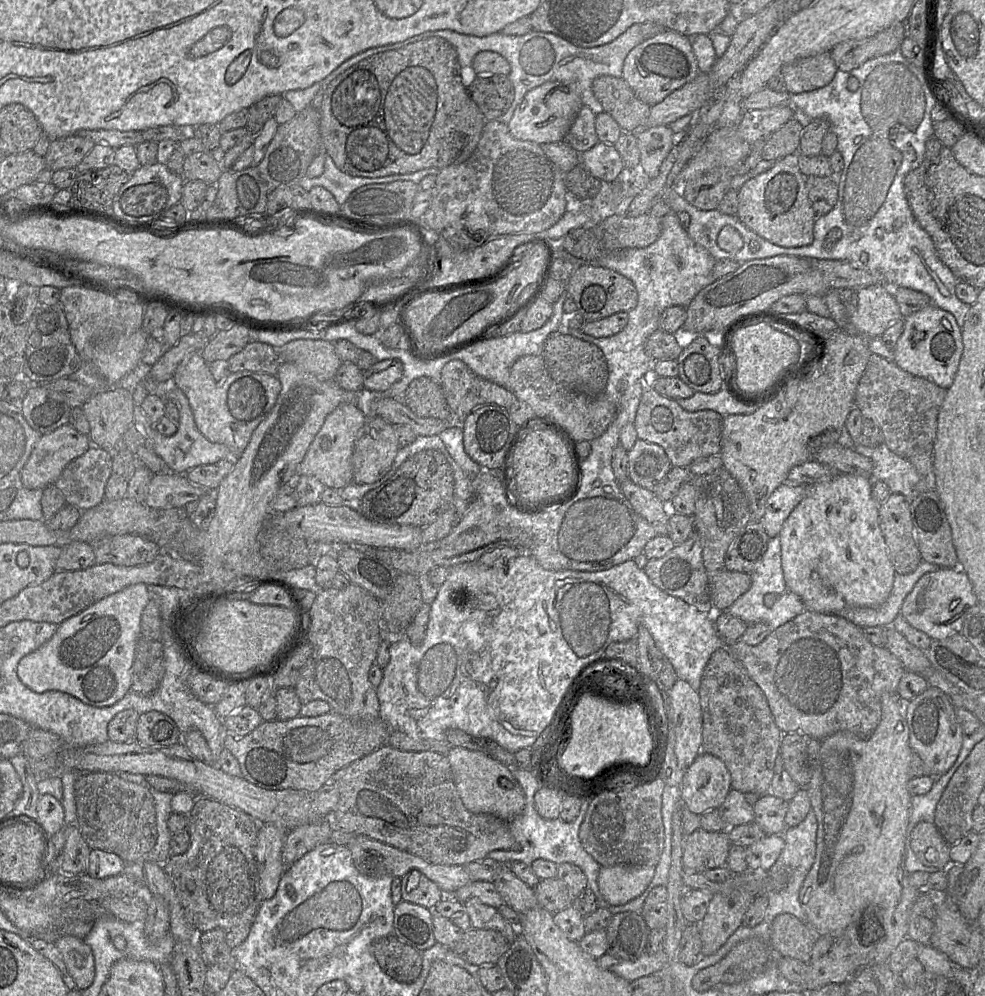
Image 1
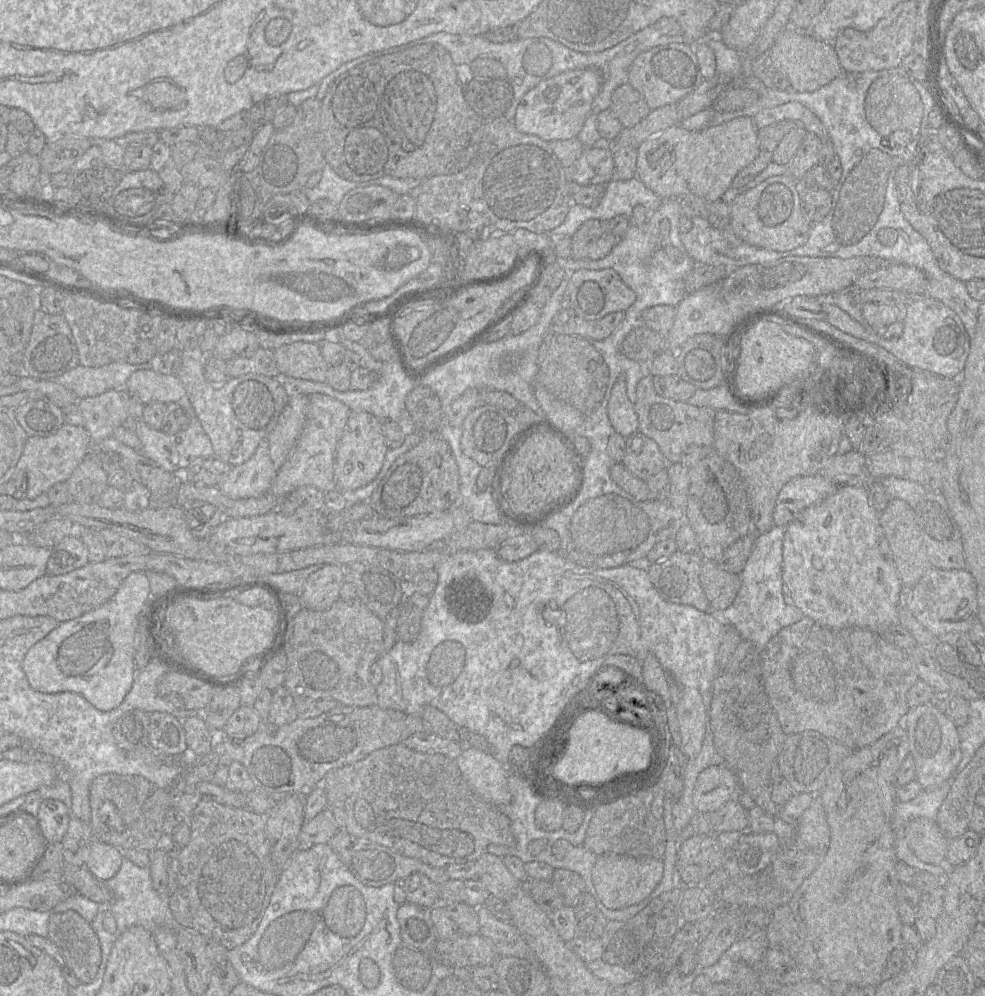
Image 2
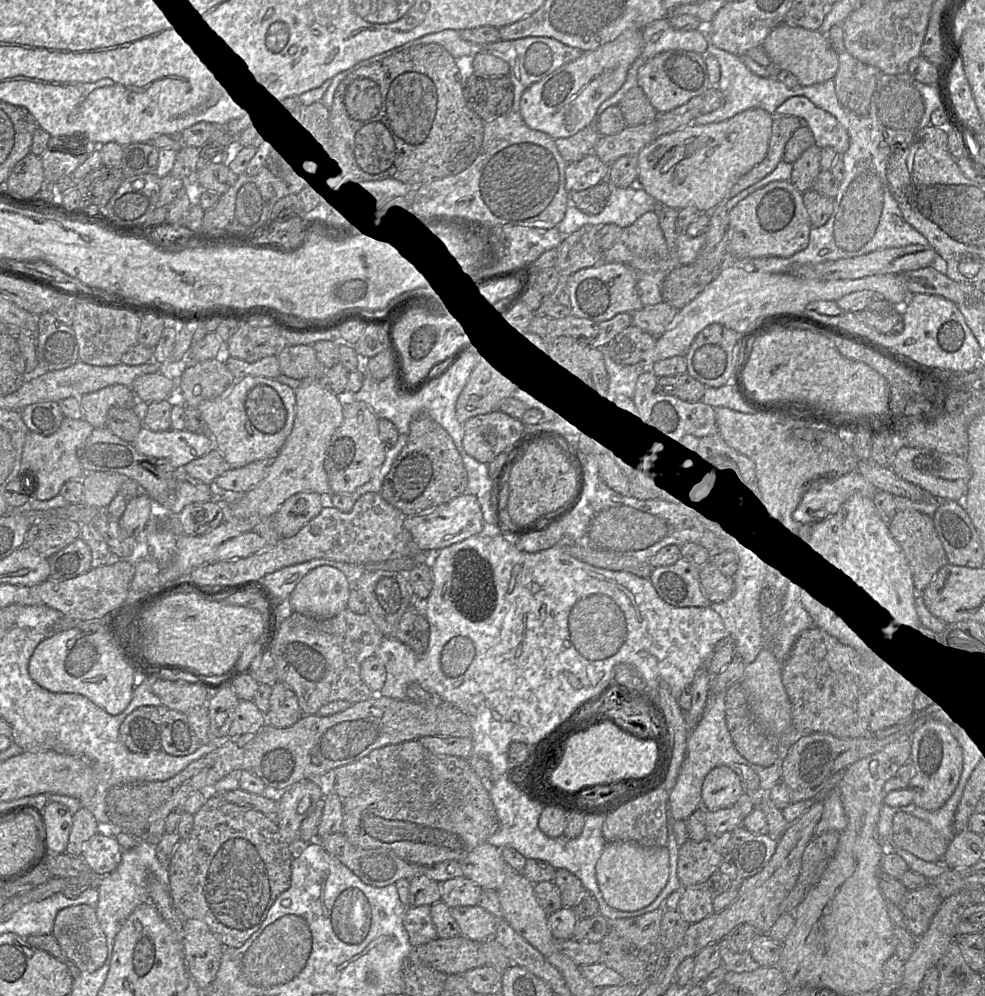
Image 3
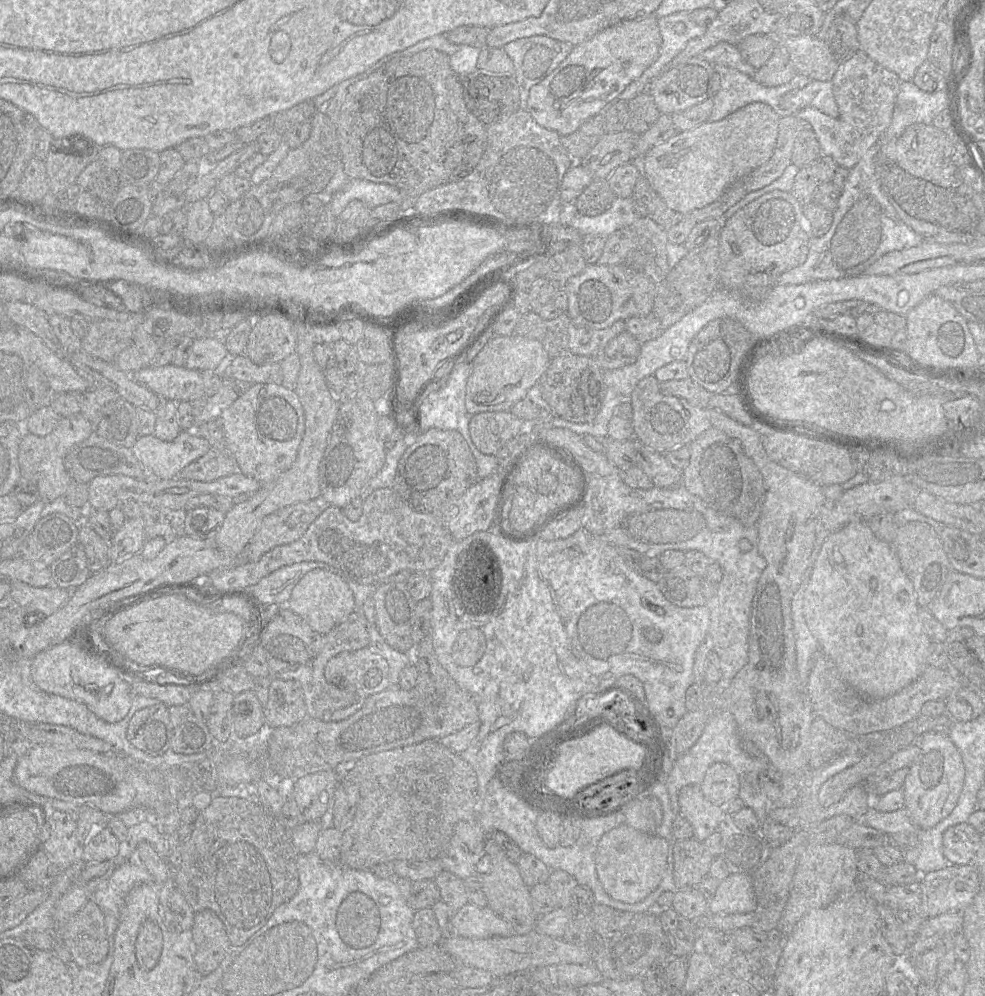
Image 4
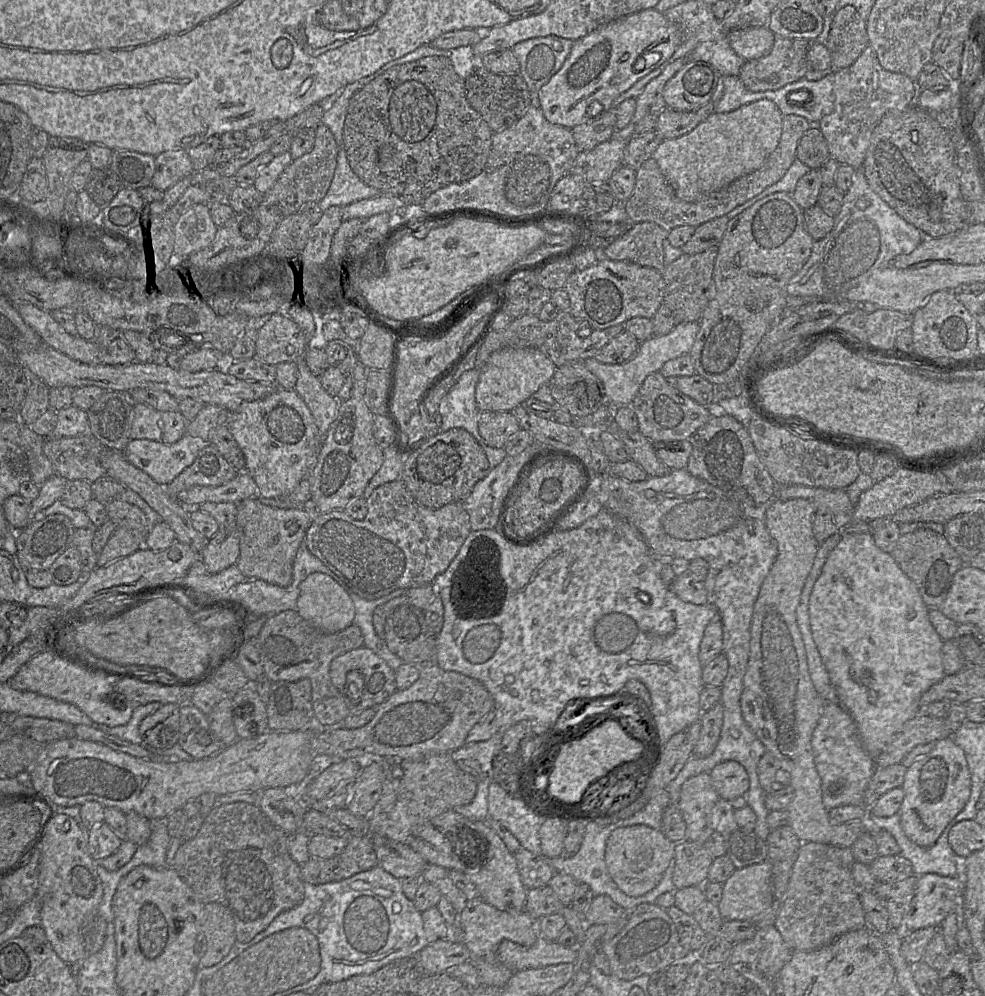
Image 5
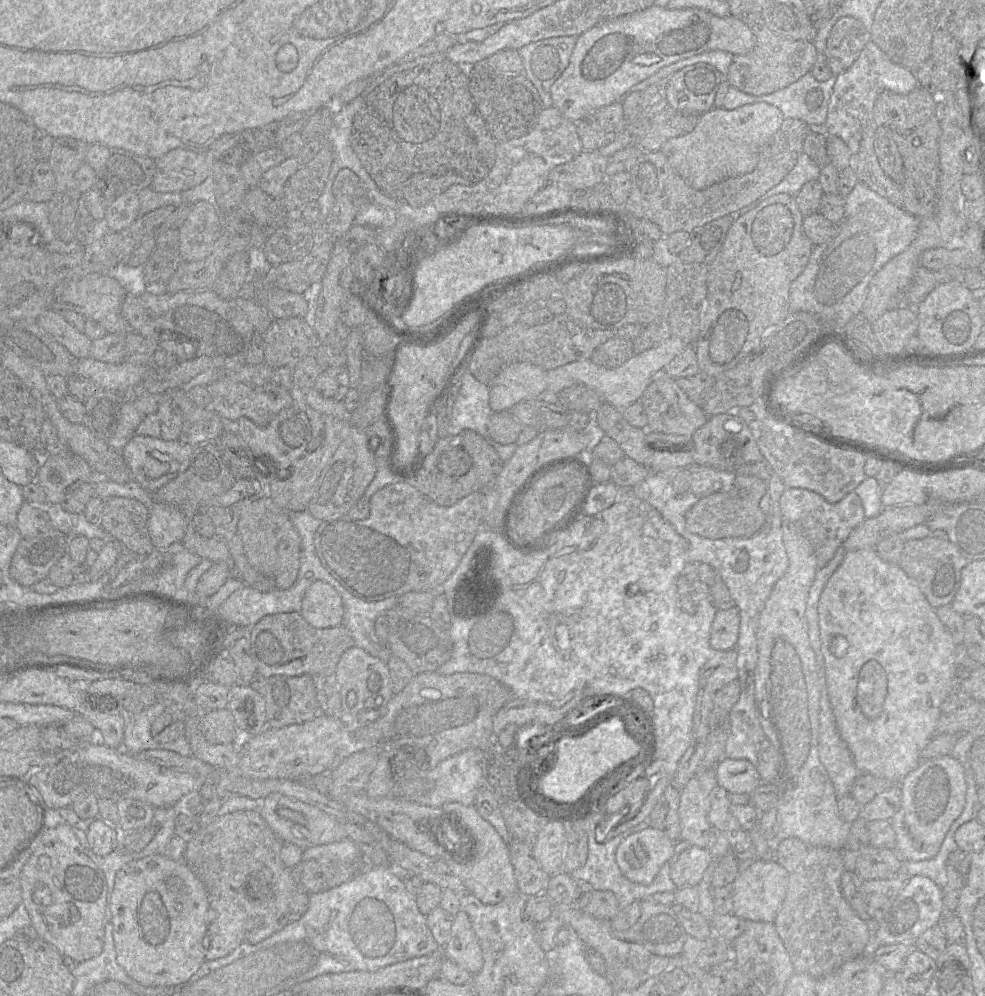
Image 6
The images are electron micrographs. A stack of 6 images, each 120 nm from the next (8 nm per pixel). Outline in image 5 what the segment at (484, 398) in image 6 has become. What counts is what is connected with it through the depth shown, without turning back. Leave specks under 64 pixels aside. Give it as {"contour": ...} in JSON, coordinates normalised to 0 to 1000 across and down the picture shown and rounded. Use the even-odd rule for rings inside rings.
{"contour":[[[485,369],[471,373],[462,388],[446,404],[447,434],[461,430],[472,431],[491,452],[499,472],[513,461],[515,455],[513,450],[495,448],[486,435],[485,423],[488,414],[482,402],[486,374]]]}

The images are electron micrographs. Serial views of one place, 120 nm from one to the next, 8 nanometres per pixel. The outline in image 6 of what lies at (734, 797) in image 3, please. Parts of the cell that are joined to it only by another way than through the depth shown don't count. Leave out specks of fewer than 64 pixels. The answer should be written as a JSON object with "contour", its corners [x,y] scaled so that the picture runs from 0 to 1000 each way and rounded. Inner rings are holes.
{"contour":[[[733,761],[725,771],[728,787],[741,797],[761,797],[774,787],[769,770],[759,763]]]}

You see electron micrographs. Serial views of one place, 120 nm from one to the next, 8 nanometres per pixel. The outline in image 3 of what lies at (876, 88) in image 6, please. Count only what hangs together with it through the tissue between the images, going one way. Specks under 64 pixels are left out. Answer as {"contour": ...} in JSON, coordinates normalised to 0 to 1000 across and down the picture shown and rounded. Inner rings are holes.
{"contour":[[[861,52],[852,54],[852,66],[846,80],[852,103],[872,116],[880,116],[890,80],[896,73]],[[804,97],[794,103],[785,116],[806,116],[812,119],[813,126],[819,127],[825,135],[826,143],[832,150],[838,148],[846,149],[852,156],[857,155],[863,146],[863,140],[859,130],[850,119],[841,112],[828,107],[817,97]]]}

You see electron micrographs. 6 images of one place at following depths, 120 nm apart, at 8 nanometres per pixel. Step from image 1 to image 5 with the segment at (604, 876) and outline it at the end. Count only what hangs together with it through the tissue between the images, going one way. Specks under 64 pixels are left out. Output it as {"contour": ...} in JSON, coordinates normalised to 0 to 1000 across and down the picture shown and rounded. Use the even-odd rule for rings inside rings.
{"contour":[[[641,828],[621,834],[615,845],[614,865],[617,876],[627,892],[642,901],[655,899],[671,885],[684,860],[684,846],[671,832],[657,828]]]}

